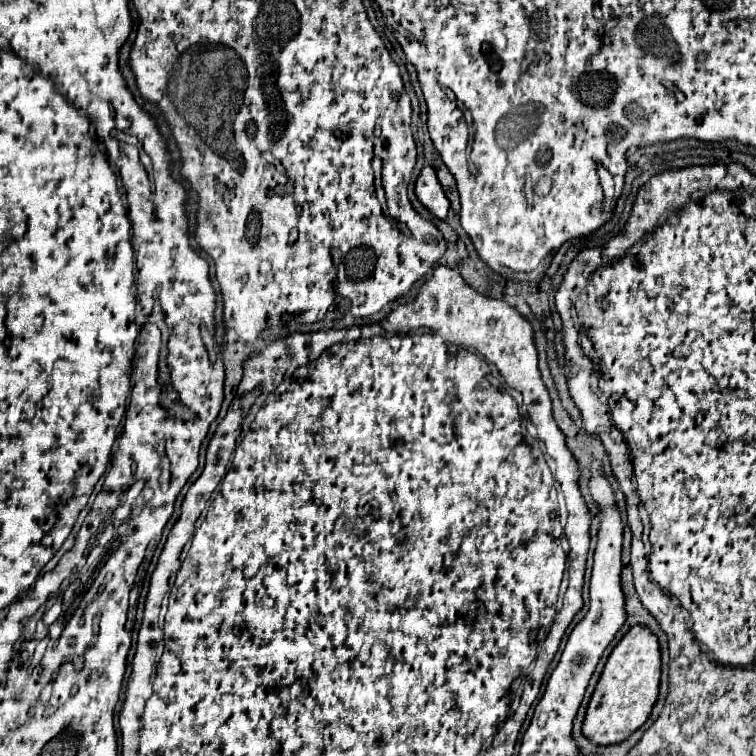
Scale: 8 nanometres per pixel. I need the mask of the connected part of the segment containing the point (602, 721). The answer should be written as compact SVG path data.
M634 626L612 650L606 666L600 674L596 690L586 708L582 722L582 736L598 746L612 746L626 740L634 730L638 730L658 696L660 684L660 650L658 640L644 626Z

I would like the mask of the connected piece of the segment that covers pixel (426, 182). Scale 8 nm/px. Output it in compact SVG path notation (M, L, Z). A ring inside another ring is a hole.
M424 166L418 180L416 180L416 196L418 200L440 220L446 220L448 216L448 210L450 210L450 200L446 198L438 178L436 178L436 172L432 166Z

